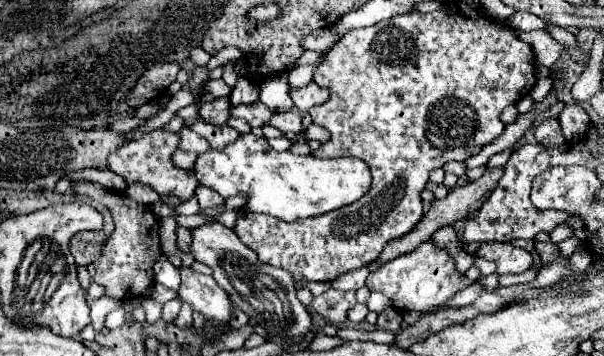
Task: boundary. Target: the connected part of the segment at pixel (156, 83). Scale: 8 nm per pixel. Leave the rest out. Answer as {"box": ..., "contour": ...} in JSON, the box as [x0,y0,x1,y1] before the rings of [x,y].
{"box":[126,62,180,110],"contour":[[[164,62],[164,64],[156,64],[150,70],[146,70],[138,78],[136,86],[132,88],[132,92],[126,98],[128,108],[136,110],[136,108],[140,108],[146,102],[152,102],[158,96],[164,96],[168,86],[176,80],[176,72],[178,70],[180,70],[178,62]]]}

